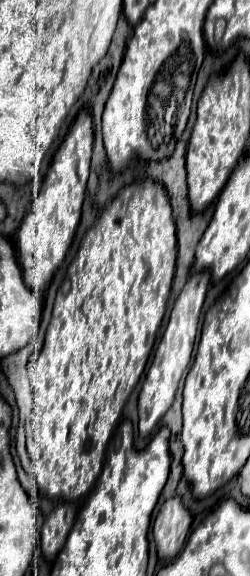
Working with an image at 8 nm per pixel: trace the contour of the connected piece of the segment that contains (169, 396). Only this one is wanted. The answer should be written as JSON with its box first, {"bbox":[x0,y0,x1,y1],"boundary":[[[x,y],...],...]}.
{"bbox":[138,274,210,438],"boundary":[[[192,274],[184,286],[184,290],[180,292],[174,310],[170,314],[170,322],[166,326],[166,332],[154,352],[154,360],[152,366],[148,368],[146,374],[146,382],[142,384],[140,390],[140,398],[138,398],[138,412],[140,412],[140,436],[146,438],[152,434],[152,430],[156,428],[156,424],[160,422],[160,418],[168,412],[168,408],[174,402],[174,394],[178,390],[180,378],[184,374],[184,370],[190,364],[192,352],[194,352],[194,342],[196,342],[196,332],[198,332],[198,320],[200,320],[200,312],[204,306],[204,298],[210,286],[210,276],[198,276]]]}

